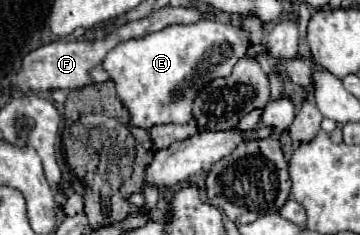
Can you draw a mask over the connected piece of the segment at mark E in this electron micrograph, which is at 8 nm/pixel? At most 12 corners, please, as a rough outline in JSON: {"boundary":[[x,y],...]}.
{"boundary":[[171,24],[101,62],[129,126],[193,122],[247,54],[243,28]]}

